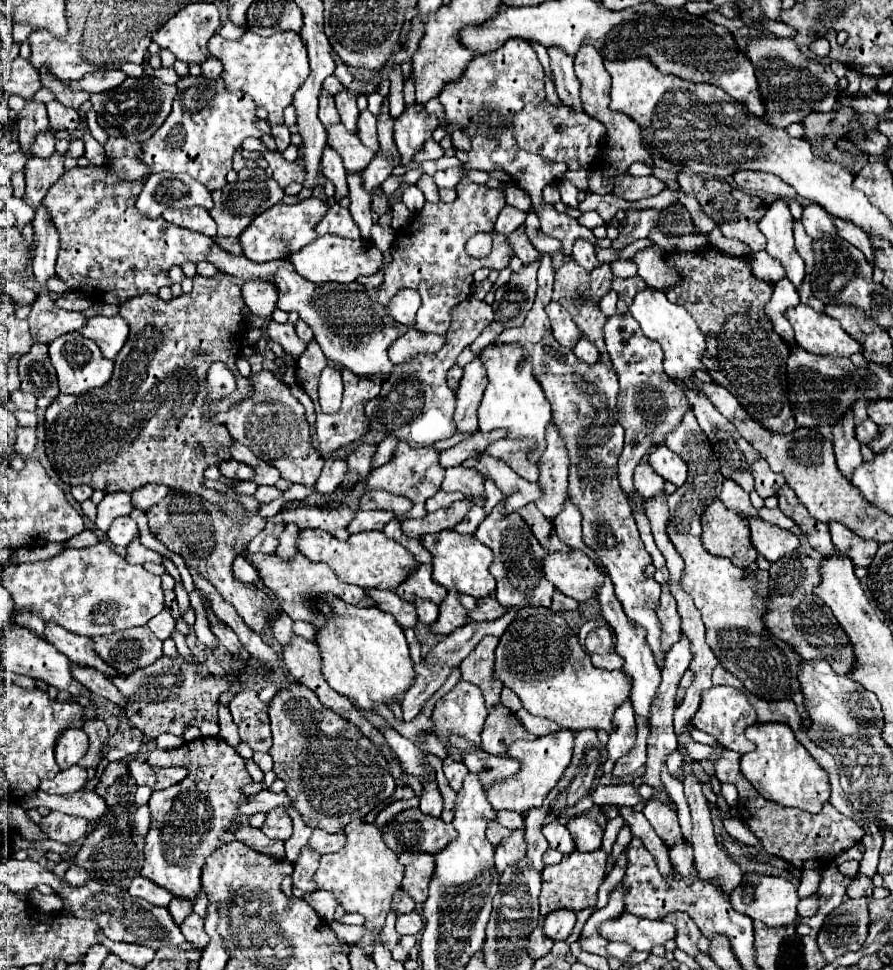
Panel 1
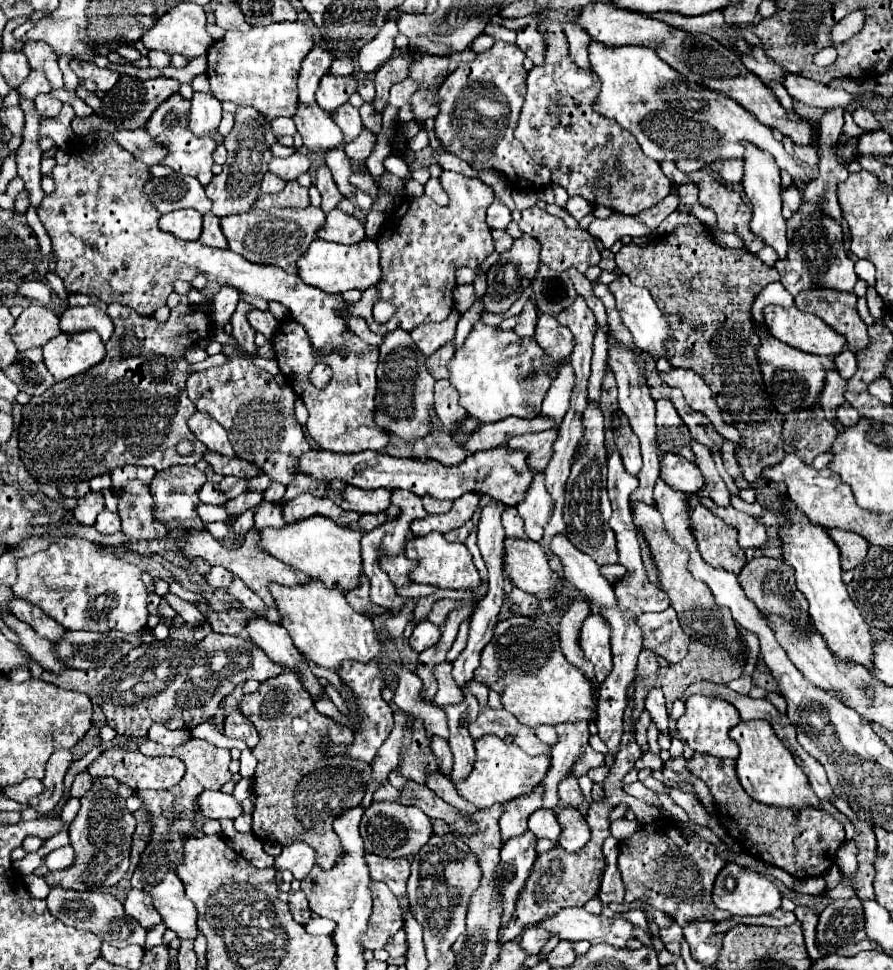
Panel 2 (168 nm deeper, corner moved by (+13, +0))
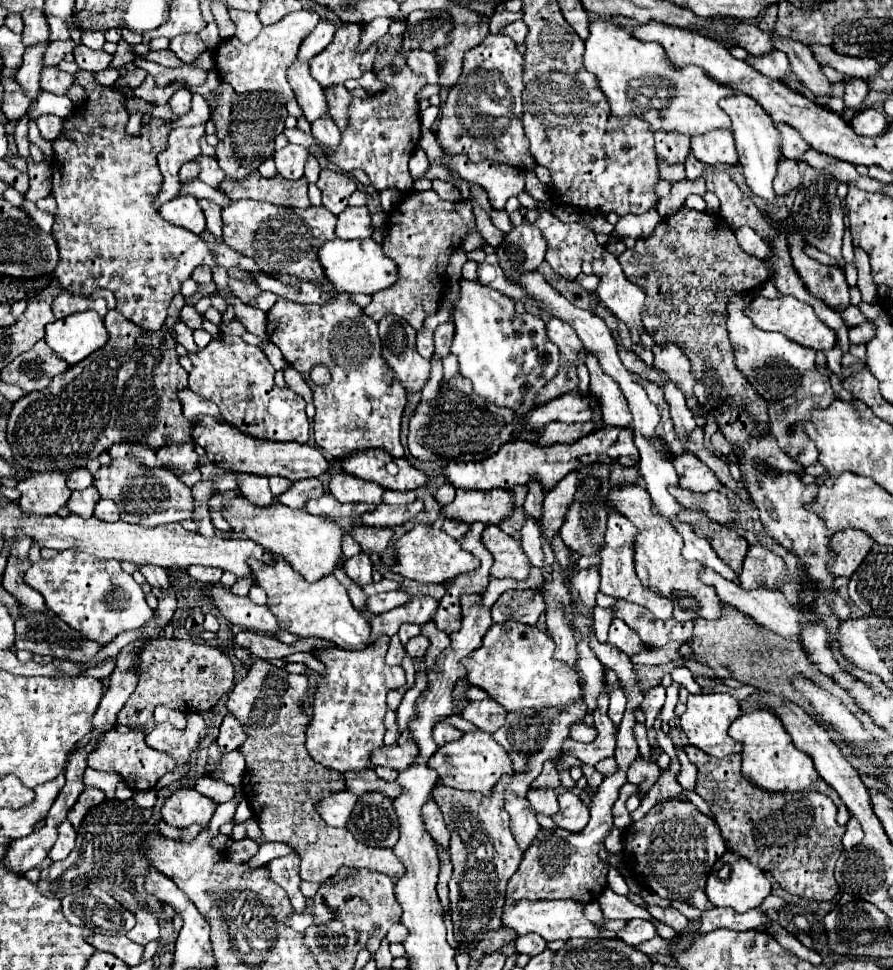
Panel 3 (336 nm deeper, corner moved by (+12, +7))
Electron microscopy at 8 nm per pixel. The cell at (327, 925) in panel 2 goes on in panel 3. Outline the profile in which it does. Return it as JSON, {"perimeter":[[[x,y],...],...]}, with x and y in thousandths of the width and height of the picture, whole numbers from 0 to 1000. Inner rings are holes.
{"perimeter":[[[327,940],[323,946],[320,946],[320,955],[334,959],[334,961],[340,961],[347,953],[352,951],[352,944],[347,940]]]}

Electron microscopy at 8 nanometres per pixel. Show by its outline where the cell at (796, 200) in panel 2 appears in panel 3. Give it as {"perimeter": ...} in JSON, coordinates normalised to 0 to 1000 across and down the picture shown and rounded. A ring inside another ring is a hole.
{"perimeter":[[[885,163],[871,165],[871,177],[869,177],[869,184],[867,184],[869,200],[882,200],[894,190],[896,190],[894,165],[885,165]]]}

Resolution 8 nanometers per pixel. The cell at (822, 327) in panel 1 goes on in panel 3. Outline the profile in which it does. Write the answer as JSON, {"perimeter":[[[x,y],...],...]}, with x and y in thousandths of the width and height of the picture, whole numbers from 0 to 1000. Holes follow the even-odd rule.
{"perimeter":[[[847,305],[842,311],[838,311],[833,315],[833,324],[851,338],[858,342],[873,342],[880,348],[885,348],[887,353],[909,359],[909,361],[929,361],[936,357],[936,344],[916,330],[916,326],[912,324],[912,318],[907,313],[896,311],[889,305],[873,305],[871,309],[858,309],[856,305]]]}

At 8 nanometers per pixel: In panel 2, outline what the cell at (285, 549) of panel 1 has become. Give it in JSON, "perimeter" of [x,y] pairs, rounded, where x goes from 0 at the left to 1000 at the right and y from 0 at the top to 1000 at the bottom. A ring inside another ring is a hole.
{"perimeter":[[[292,516],[290,527],[286,529],[286,545],[299,545],[303,541],[319,541],[315,533],[315,521]]]}

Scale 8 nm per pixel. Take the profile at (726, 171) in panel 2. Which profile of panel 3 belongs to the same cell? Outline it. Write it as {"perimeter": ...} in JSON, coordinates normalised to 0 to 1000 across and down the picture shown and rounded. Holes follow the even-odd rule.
{"perimeter":[[[800,134],[791,140],[775,142],[775,157],[791,171],[826,169],[822,142],[820,142],[820,136],[815,134]]]}

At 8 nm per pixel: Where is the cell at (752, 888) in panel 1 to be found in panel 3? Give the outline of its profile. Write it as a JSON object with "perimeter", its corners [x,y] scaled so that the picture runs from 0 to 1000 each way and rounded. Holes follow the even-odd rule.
{"perimeter":[[[813,878],[809,885],[802,887],[800,895],[795,897],[795,903],[791,909],[791,924],[800,934],[817,934],[824,940],[835,940],[840,936],[851,934],[853,928],[862,922],[862,915],[865,911],[853,897],[849,897],[844,891],[840,891],[826,880]]]}

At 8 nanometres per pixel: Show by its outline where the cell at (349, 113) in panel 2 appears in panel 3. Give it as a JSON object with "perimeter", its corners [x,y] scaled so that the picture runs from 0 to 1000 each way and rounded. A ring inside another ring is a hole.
{"perimeter":[[[374,87],[374,91],[363,91],[365,95],[365,107],[367,107],[367,118],[376,126],[381,134],[387,132],[390,128],[390,109],[394,105],[392,95],[383,87]]]}

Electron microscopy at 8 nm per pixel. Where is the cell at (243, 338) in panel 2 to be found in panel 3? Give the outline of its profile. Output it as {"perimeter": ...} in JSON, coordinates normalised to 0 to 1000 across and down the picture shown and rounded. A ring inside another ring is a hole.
{"perimeter":[[[244,346],[231,359],[226,359],[222,363],[211,363],[211,369],[215,371],[211,398],[217,404],[222,404],[228,410],[244,416],[249,431],[253,435],[262,437],[264,441],[271,441],[273,447],[284,449],[284,452],[296,452],[296,454],[314,454],[314,456],[347,452],[347,435],[340,425],[340,421],[343,421],[340,410],[323,400],[309,398],[309,394],[307,394],[309,381],[305,379],[305,375],[300,373],[300,369],[296,367],[296,363],[289,357],[275,355],[269,346]]]}

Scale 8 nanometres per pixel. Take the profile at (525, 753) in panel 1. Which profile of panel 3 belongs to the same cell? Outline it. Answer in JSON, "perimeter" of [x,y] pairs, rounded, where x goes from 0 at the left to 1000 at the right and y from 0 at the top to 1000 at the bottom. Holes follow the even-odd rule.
{"perimeter":[[[540,753],[526,755],[520,761],[490,771],[488,777],[479,784],[479,790],[490,796],[497,810],[538,819],[549,819],[551,810],[560,804],[562,798],[573,798],[573,784],[569,775],[551,761],[551,757]]]}

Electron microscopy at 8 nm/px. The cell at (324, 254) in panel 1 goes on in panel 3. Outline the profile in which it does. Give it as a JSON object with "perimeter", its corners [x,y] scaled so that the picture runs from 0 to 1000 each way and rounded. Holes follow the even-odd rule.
{"perimeter":[[[408,245],[408,247],[370,247],[365,249],[358,260],[356,260],[356,266],[358,266],[358,272],[367,285],[367,289],[374,293],[374,297],[378,301],[392,301],[392,303],[399,303],[399,301],[405,301],[405,303],[421,303],[430,297],[437,297],[443,289],[446,289],[446,274],[441,272],[441,268],[437,268],[430,260],[428,260],[428,254],[421,252],[417,245]]]}

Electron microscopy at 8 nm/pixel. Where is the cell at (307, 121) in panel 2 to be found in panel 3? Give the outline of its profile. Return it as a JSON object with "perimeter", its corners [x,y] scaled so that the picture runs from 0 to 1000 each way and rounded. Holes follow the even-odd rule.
{"perimeter":[[[331,62],[323,70],[323,85],[329,91],[331,103],[340,113],[340,120],[352,126],[361,118],[367,115],[365,101],[361,89],[347,78],[347,66],[338,66],[338,62]]]}

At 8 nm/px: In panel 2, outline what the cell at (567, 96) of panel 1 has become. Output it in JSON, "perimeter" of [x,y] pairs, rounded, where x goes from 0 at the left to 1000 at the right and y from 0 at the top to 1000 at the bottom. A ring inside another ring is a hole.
{"perimeter":[[[592,26],[592,28],[586,28],[579,32],[579,42],[583,53],[588,53],[588,57],[599,65],[608,65],[610,61],[610,42],[608,42],[608,36],[601,32],[599,26]]]}

